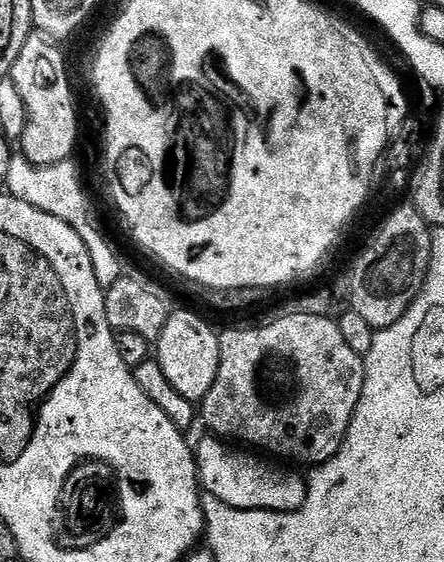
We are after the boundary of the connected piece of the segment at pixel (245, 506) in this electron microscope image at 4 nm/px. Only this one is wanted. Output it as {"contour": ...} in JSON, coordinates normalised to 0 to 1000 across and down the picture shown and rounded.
{"contour":[[[491,778],[464,779],[450,785],[448,795],[444,788],[437,797],[448,865],[464,879],[489,884],[489,891],[545,909],[667,909],[687,899],[691,852],[685,847],[662,845],[655,838],[635,838],[633,833],[599,824],[610,822],[599,815],[547,799],[532,799]]]}

